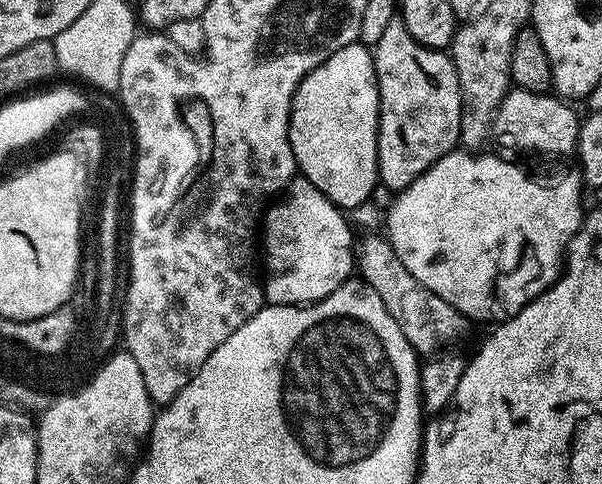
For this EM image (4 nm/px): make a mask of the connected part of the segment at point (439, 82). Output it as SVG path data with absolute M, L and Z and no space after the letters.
M419 43L419 51L373 51L373 54L379 59L375 66L379 90L379 183L398 193L460 146L461 89L454 61L446 50Z

